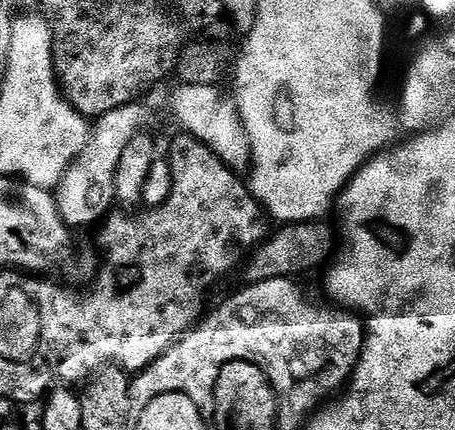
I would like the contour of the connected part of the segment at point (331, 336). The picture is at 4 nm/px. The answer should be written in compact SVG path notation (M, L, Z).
M271 278L263 282L251 282L245 288L221 303L211 314L202 317L196 326L188 330L159 359L153 361L130 381L130 400L133 404L146 404L157 396L181 393L189 397L202 412L214 407L216 380L221 368L233 361L246 361L271 374L275 382L285 382L287 372L305 370L301 382L309 381L309 388L321 388L336 397L353 379L353 372L365 345L366 325L362 317L352 310L328 303L316 304L305 297L298 281L293 278Z

